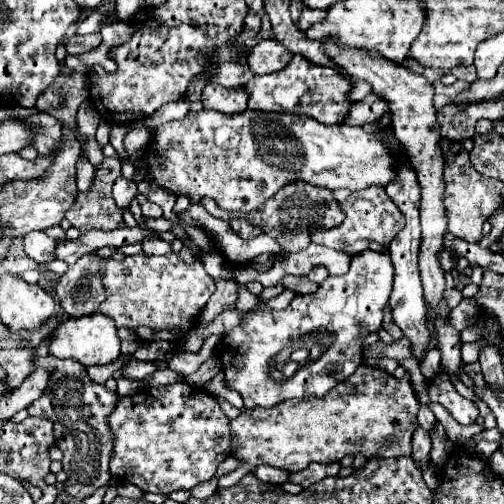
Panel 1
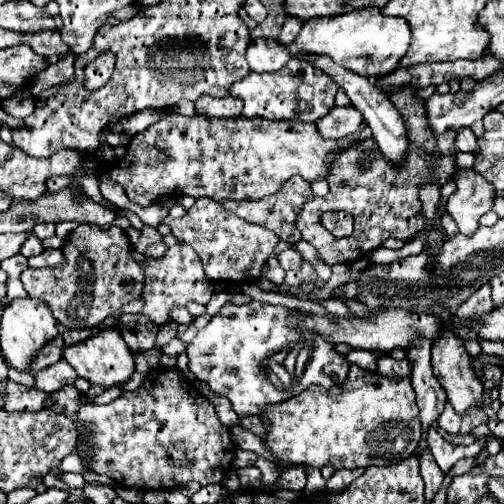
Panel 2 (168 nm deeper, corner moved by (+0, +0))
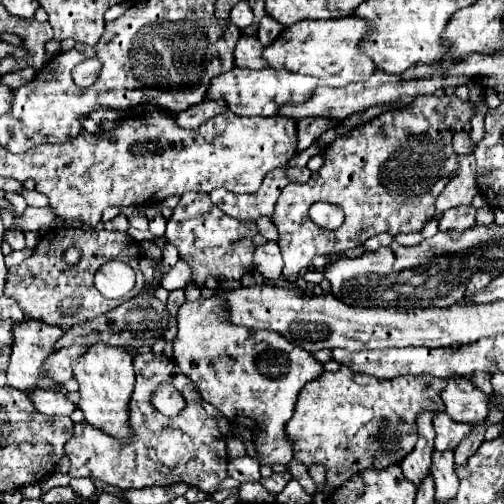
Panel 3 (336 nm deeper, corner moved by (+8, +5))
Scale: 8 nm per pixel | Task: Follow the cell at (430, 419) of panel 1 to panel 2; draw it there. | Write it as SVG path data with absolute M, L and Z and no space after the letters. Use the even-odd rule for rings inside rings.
M432 427L432 431L428 431L428 447L434 455L434 461L438 463L438 467L444 473L448 473L456 461L466 459L466 457L476 457L486 445L488 445L488 439L478 437L470 447L458 447L458 445L448 443L446 439L442 439L442 435L434 427Z

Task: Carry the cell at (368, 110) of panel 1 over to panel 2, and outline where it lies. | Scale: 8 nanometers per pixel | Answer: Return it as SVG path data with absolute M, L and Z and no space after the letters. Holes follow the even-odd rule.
M348 105L348 107L334 107L324 119L316 121L316 127L320 135L326 139L342 139L350 133L360 133L366 127L366 123L360 111Z

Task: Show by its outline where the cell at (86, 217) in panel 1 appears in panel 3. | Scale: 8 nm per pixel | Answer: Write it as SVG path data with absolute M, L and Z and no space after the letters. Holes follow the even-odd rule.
M66 226L50 228L40 238L38 246L34 248L34 254L26 258L22 264L12 266L8 270L8 282L4 294L8 298L14 298L28 318L40 320L48 326L72 328L80 322L102 316L110 312L116 304L120 304L104 298L94 288L96 270L110 260L122 260L134 268L136 272L134 294L138 294L146 282L138 266L142 260L142 250L140 246L136 246L132 236L110 230L86 232L80 228L66 228Z

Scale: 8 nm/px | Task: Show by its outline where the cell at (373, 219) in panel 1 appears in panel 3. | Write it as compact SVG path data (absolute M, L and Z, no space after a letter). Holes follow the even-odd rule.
M416 96L404 110L388 110L378 118L354 128L348 136L336 138L332 146L324 152L324 164L318 172L312 172L306 184L286 186L276 202L272 222L278 230L278 246L284 256L284 276L298 278L304 274L316 256L332 256L352 248L362 246L368 238L388 232L388 234L408 234L420 232L436 212L436 198L444 186L454 178L458 170L458 154L452 150L454 132L462 130L464 124L474 116L470 102L454 102L446 96ZM314 202L334 202L338 204L346 218L336 230L324 230L314 224L308 216L308 208Z

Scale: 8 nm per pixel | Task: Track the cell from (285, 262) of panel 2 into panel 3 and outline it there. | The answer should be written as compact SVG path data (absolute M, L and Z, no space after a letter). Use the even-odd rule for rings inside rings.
M266 242L264 246L256 246L254 250L254 268L266 280L278 280L282 274L282 254L276 242Z

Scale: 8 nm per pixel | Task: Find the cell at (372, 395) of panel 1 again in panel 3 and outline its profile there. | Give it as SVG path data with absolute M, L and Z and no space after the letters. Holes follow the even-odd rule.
M346 366L338 372L324 372L302 388L294 416L286 424L294 458L307 467L322 464L326 468L326 482L334 488L366 468L382 470L390 464L400 464L400 458L406 458L416 446L416 428L412 430L416 414L420 410L444 412L440 398L444 386L446 380L430 375L380 380L356 374Z

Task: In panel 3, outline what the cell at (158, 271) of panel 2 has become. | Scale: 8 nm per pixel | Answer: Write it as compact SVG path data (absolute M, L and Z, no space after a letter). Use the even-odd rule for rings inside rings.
M178 260L176 266L174 266L168 274L164 274L164 278L162 278L162 286L164 286L166 290L186 288L186 284L190 282L190 278L192 278L192 268L190 268L186 262Z

